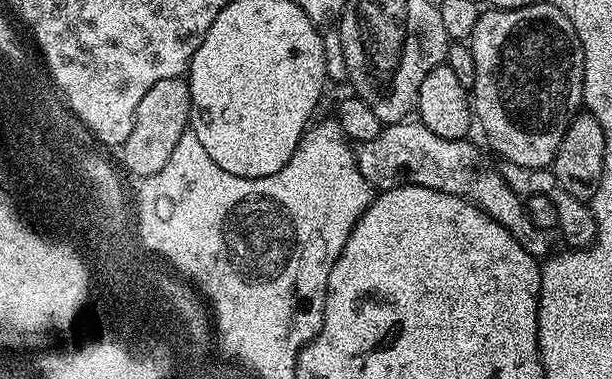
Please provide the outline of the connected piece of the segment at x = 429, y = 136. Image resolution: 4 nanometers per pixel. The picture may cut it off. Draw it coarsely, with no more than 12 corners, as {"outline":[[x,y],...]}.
{"outline":[[421,121],[356,147],[371,188],[452,193],[535,257],[551,254],[516,194],[466,139]]}

